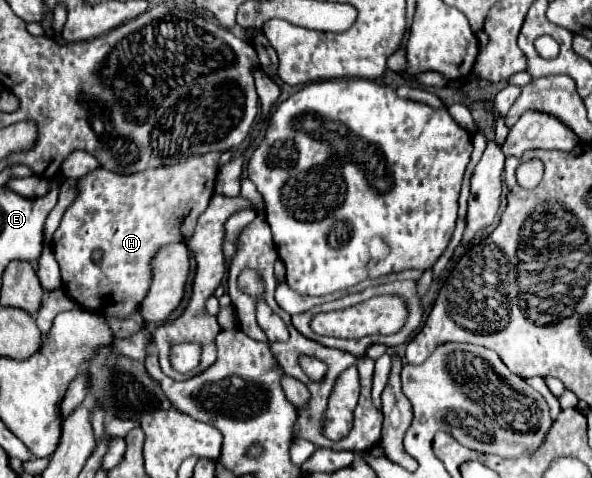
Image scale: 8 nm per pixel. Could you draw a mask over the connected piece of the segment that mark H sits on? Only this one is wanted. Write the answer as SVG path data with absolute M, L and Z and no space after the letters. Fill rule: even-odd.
M206 153L134 175L118 175L98 167L80 177L76 181L78 195L64 211L52 239L70 299L84 309L122 317L138 309L150 287L152 255L160 245L188 241L198 215L208 207L214 193L218 157L220 153ZM94 249L104 251L100 265L92 263Z

